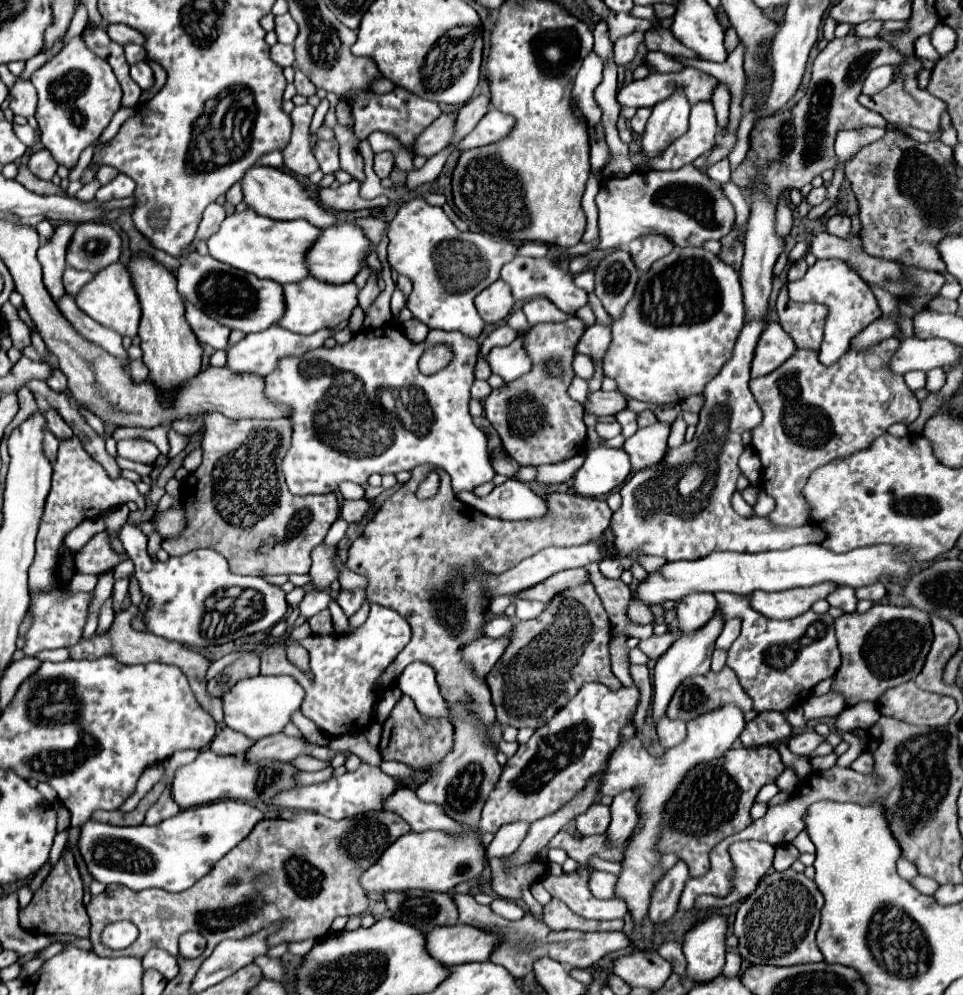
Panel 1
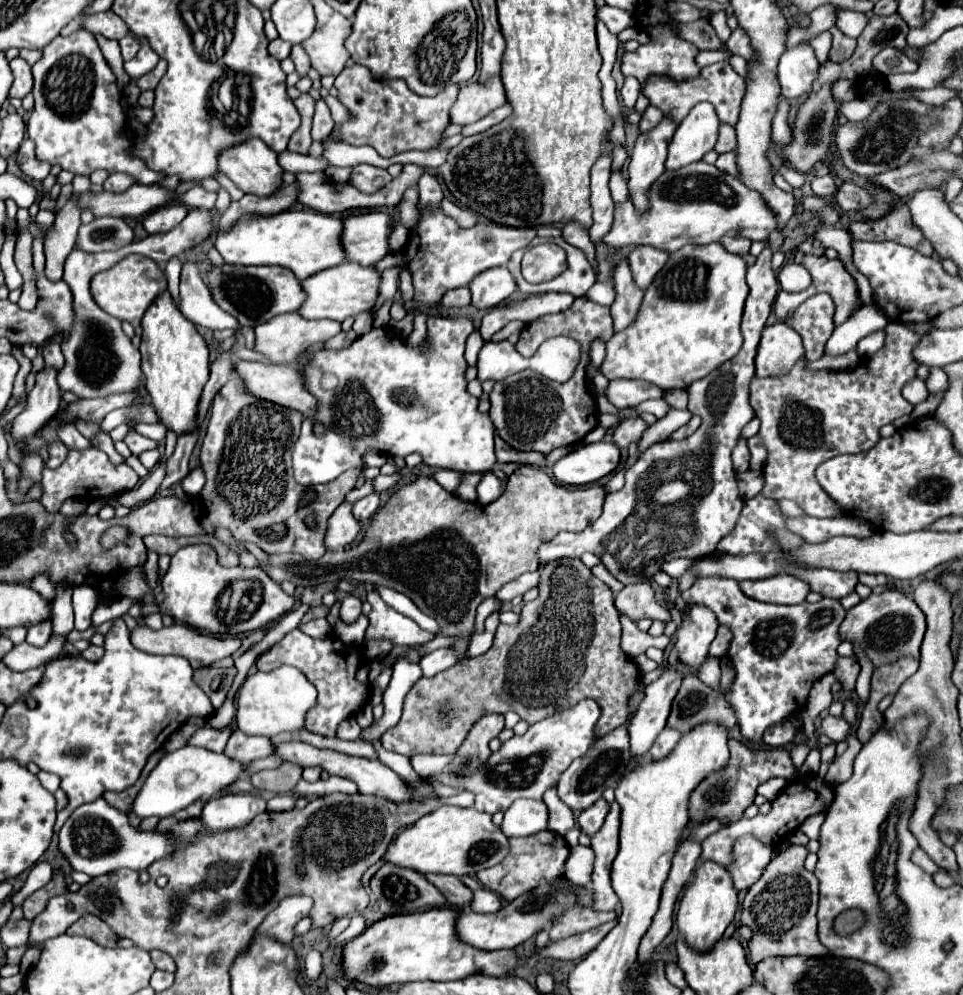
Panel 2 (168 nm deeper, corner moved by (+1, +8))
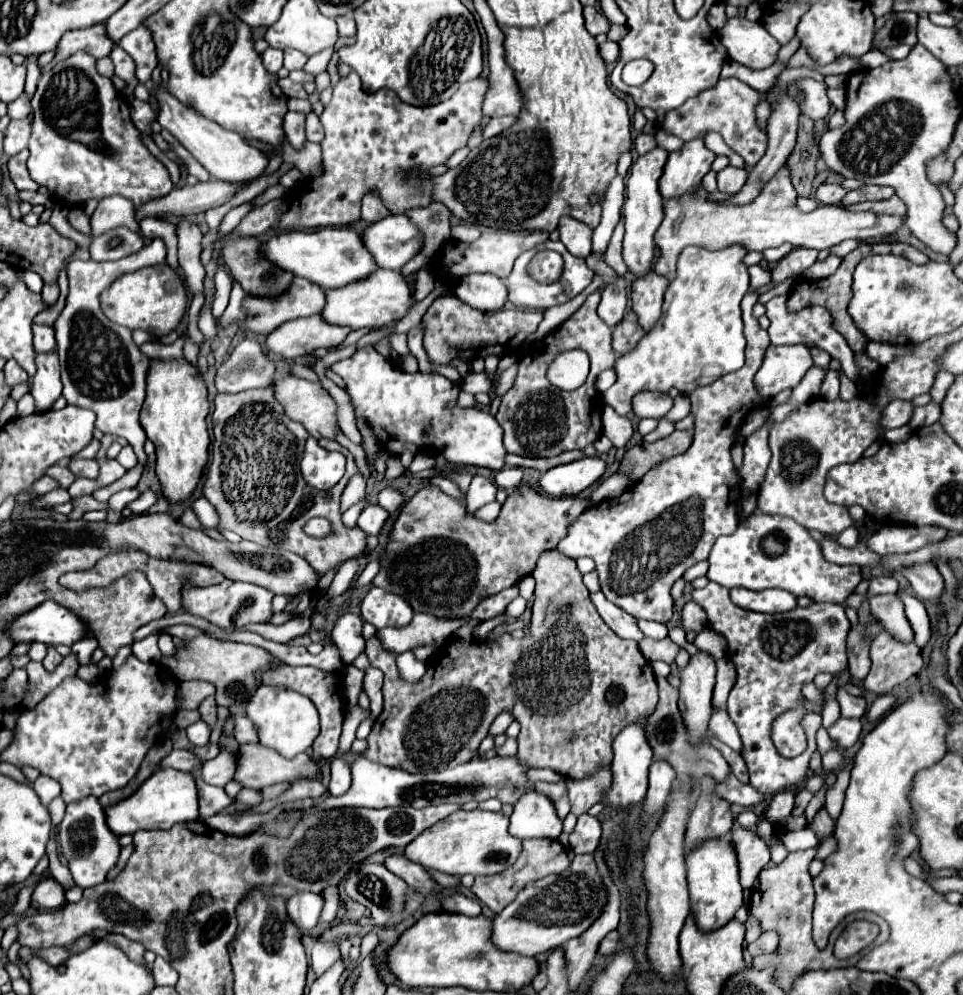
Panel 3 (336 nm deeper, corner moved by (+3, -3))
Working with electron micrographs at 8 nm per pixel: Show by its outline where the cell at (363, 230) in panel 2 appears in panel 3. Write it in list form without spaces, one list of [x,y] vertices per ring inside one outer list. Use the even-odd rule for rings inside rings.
[[[389,215],[369,225],[361,237],[381,269],[401,269],[421,249],[421,231],[405,215]]]

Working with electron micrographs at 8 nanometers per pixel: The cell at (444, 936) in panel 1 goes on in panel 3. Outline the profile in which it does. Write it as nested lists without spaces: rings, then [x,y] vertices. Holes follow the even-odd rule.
[[[575,855],[571,867],[561,875],[547,875],[529,883],[517,899],[493,917],[491,941],[501,951],[535,957],[561,947],[565,941],[579,937],[599,917],[607,893],[597,873],[593,855]]]

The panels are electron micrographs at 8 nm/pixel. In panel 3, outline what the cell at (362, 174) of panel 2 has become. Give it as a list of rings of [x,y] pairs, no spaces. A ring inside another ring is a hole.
[[[369,191],[361,201],[361,217],[365,221],[379,221],[389,215],[389,209],[385,209],[381,197],[377,191]]]

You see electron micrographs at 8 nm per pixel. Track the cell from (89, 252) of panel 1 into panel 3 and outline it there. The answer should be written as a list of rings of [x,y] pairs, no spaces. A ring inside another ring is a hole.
[[[125,227],[109,229],[101,237],[93,237],[89,251],[93,261],[119,261],[143,247],[143,237]]]

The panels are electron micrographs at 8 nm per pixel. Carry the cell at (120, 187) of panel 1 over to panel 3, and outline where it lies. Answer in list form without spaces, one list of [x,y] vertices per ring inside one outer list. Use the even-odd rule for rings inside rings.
[[[105,197],[99,201],[95,213],[91,215],[91,229],[93,235],[101,235],[113,227],[125,225],[125,227],[139,227],[133,219],[133,203],[125,197]]]

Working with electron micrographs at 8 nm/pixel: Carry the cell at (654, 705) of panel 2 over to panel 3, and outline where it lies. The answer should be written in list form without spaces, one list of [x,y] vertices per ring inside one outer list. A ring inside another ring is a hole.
[[[647,717],[633,725],[627,725],[613,741],[613,761],[611,761],[613,785],[605,795],[605,801],[611,803],[613,807],[637,805],[643,801],[647,793],[647,769],[653,761],[653,749],[649,749],[649,741],[645,741],[645,725],[647,725]]]

